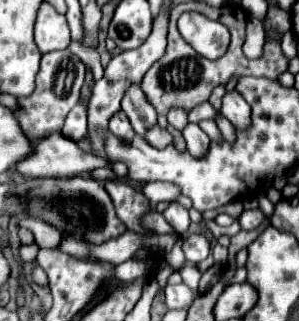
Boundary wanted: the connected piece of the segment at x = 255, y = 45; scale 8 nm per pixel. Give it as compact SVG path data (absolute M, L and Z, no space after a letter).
M249 19L247 25L247 39L243 43L243 53L251 59L259 59L259 55L263 55L263 45L265 45L265 29L261 25L261 21L257 19Z

